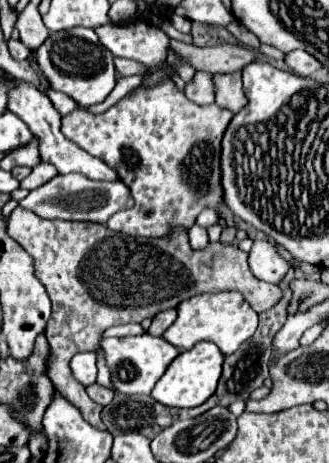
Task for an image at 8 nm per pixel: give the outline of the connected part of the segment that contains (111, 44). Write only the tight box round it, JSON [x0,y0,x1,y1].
[96,20,168,68]

